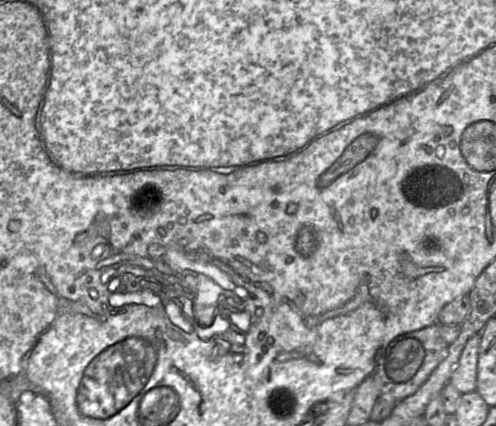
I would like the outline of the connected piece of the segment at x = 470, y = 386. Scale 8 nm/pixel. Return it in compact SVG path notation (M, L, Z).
M480 334L470 337L461 352L459 361L454 368L449 383L461 394L473 392L476 389L478 351Z

